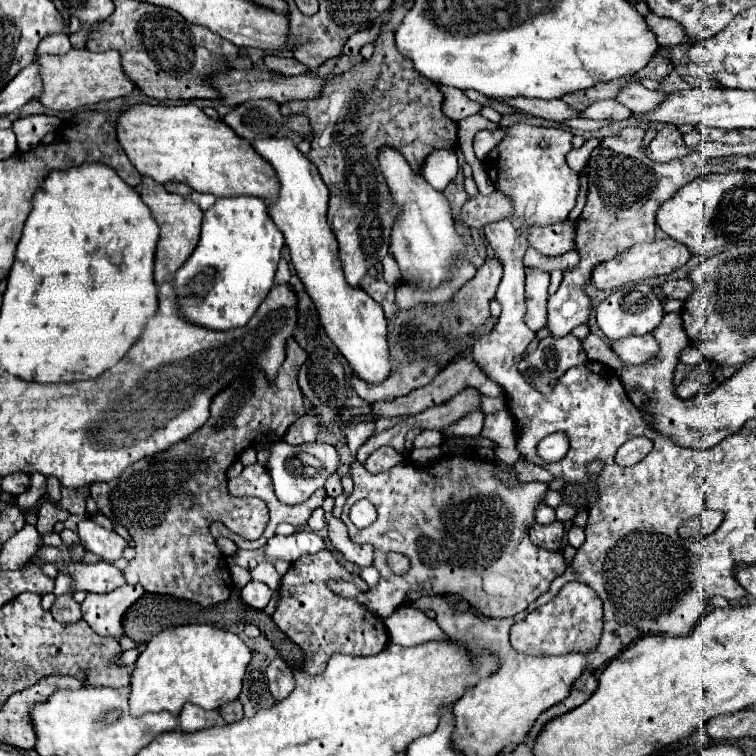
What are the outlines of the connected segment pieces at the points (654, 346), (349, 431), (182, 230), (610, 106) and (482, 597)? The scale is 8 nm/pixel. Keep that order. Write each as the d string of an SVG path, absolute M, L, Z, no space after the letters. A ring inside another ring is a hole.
M647 334L647 336L629 336L627 340L613 342L613 350L623 362L639 366L639 364L645 364L645 362L649 362L651 358L655 358L659 354L659 344L651 334Z
M361 422L361 424L347 424L343 428L343 434L347 438L347 448L351 452L351 456L357 454L359 446L373 434L375 430L375 424L373 422Z
M143 176L143 182L139 186L139 194L141 194L143 202L149 206L153 218L157 220L157 224L161 228L161 238L159 238L157 252L155 252L155 282L157 282L157 286L161 286L165 282L171 282L175 278L175 272L193 254L193 250L199 242L203 212L191 198L171 194L163 188L163 184L159 184L147 176Z
M599 100L591 104L587 110L583 110L583 118L591 120L627 120L631 118L631 110L617 100Z
M451 454L439 458L429 468L415 468L411 462L401 462L383 474L371 474L363 464L353 462L351 476L355 488L345 502L341 520L347 524L349 538L355 544L373 544L377 548L373 566L379 570L381 580L365 594L365 604L381 618L387 618L397 606L415 602L421 596L447 594L457 594L465 598L483 616L509 618L525 610L527 604L531 604L539 594L543 594L549 584L565 572L565 558L555 556L549 550L533 550L533 544L527 534L535 520L533 510L543 500L543 494L547 490L547 484L543 482L527 482L511 490L493 476L491 462L477 460L473 456L459 458ZM359 498L367 498L379 514L379 518L363 530L353 528L349 520L349 508L353 506L353 500ZM387 552L401 552L411 560L411 568L405 576L393 576L393 572L385 564Z

